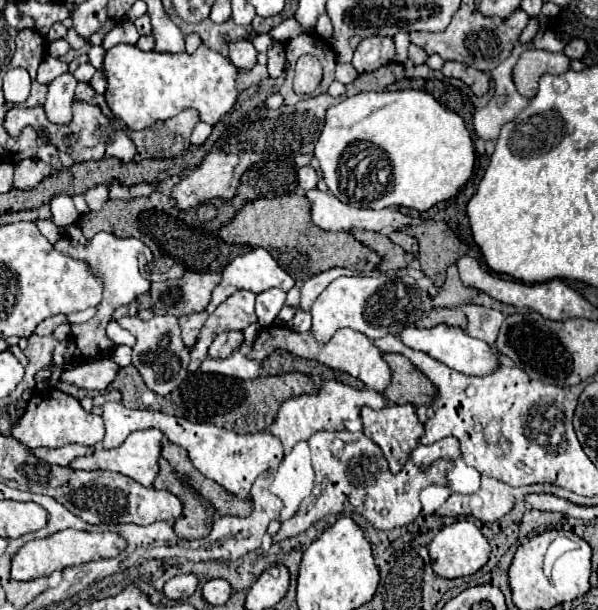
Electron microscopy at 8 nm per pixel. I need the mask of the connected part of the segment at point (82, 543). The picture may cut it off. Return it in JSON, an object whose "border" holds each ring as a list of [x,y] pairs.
{"border":[[[61,530],[47,538],[35,538],[25,542],[17,554],[11,558],[11,578],[13,580],[33,580],[39,576],[49,576],[55,570],[63,570],[67,566],[77,566],[91,560],[111,558],[125,548],[125,540],[115,532],[81,532],[81,530]]]}

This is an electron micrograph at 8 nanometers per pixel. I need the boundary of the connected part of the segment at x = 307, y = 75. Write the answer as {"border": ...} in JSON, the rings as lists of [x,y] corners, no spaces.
{"border":[[[301,56],[297,60],[295,68],[295,80],[293,80],[293,90],[299,96],[311,94],[321,82],[321,62],[315,56]]]}

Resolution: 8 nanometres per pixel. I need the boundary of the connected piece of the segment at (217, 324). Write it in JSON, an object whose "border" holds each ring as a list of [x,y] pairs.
{"border":[[[239,290],[231,294],[223,304],[219,304],[215,312],[207,318],[207,322],[203,324],[197,336],[193,350],[199,354],[207,354],[217,334],[227,332],[227,330],[245,330],[253,322],[257,322],[255,294],[249,290]]]}

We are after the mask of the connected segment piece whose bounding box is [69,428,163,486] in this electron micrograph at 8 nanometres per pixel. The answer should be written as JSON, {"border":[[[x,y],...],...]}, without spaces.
{"border":[[[139,430],[139,432],[131,432],[129,438],[117,446],[117,448],[101,448],[97,446],[95,452],[91,456],[81,456],[81,458],[75,458],[69,468],[73,470],[111,470],[111,472],[119,472],[119,474],[125,474],[129,478],[133,478],[135,482],[143,484],[143,486],[151,486],[153,480],[155,480],[155,474],[159,470],[159,464],[157,464],[157,458],[161,454],[161,438],[163,434],[159,430]]]}

